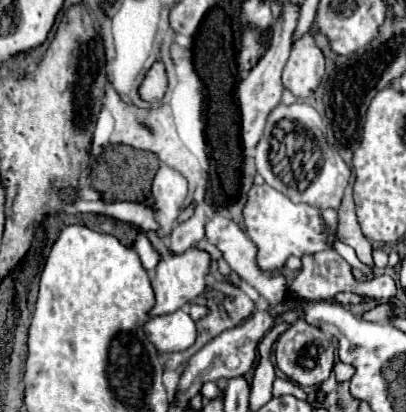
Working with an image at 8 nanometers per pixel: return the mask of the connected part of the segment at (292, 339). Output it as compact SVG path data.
M298 318L280 338L276 340L276 366L298 386L318 386L324 382L334 366L334 342L322 334L320 328L308 324L304 318Z

